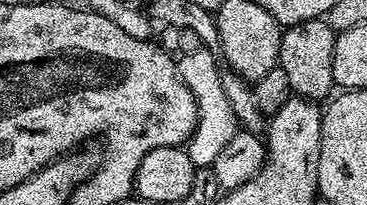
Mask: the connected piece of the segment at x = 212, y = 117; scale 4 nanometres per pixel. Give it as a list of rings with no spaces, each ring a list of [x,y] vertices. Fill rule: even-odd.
[[[203,46],[186,54],[179,54],[176,62],[178,76],[184,81],[184,85],[188,85],[198,110],[196,129],[189,137],[188,150],[195,168],[209,167],[216,161],[216,156],[222,152],[224,145],[228,145],[228,141],[232,141],[232,137],[240,129],[238,119],[232,113],[232,105],[228,105],[224,85],[220,85],[220,73],[223,68],[220,66],[219,56]]]

